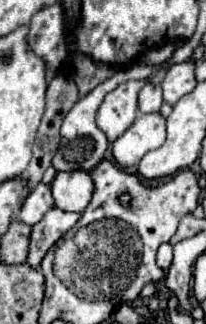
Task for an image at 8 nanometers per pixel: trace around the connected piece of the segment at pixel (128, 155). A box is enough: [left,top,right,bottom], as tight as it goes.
[112,114,166,168]

